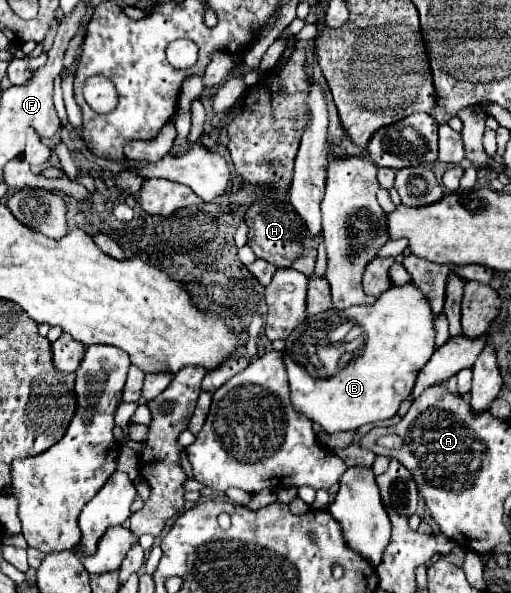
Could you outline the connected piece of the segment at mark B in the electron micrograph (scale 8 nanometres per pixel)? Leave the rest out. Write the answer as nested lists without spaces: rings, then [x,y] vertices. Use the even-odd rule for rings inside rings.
[[[406,284],[406,286],[392,286],[390,290],[386,290],[384,294],[378,296],[378,300],[372,304],[372,306],[350,306],[348,310],[326,310],[322,314],[316,314],[316,316],[308,316],[304,324],[300,324],[288,338],[286,338],[286,348],[284,348],[284,366],[286,366],[286,374],[288,374],[288,382],[290,382],[290,398],[292,398],[292,406],[296,412],[300,412],[302,416],[310,418],[312,422],[318,422],[322,426],[324,432],[328,434],[334,434],[334,432],[342,432],[342,430],[356,430],[364,424],[370,424],[370,422],[378,422],[378,420],[386,420],[386,418],[392,418],[398,410],[398,406],[402,404],[404,398],[410,396],[412,392],[412,386],[414,386],[414,380],[416,380],[416,374],[420,372],[420,368],[428,362],[428,358],[432,356],[434,352],[434,316],[428,308],[428,302],[424,300],[424,296],[420,296],[420,290],[414,286],[414,284]],[[322,346],[334,346],[336,348],[336,354],[338,354],[338,362],[332,364],[332,368],[336,368],[334,372],[320,372],[320,368],[324,368],[324,364],[320,364],[320,358],[318,358],[318,352]]]

